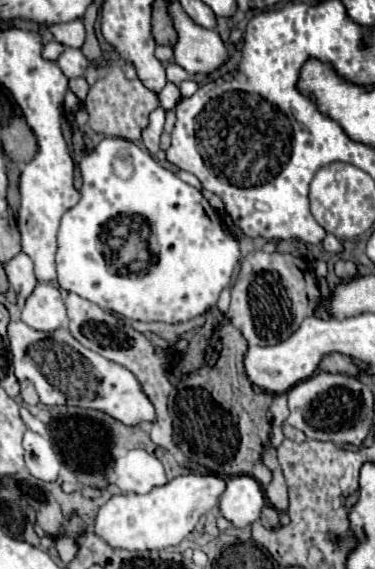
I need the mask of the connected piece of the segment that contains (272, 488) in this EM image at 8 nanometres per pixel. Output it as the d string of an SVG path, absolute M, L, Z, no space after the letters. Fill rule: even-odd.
M264 457L262 463L272 471L272 481L264 489L264 493L266 493L272 507L276 507L278 511L286 511L286 507L288 507L288 491L286 491L286 481L282 477L282 469L278 465L278 459L276 457Z

